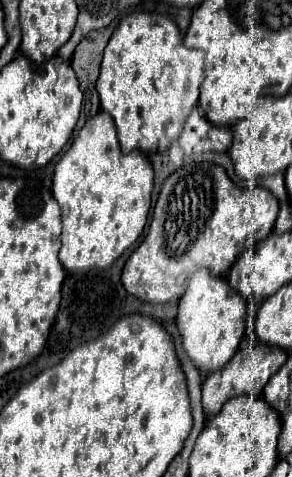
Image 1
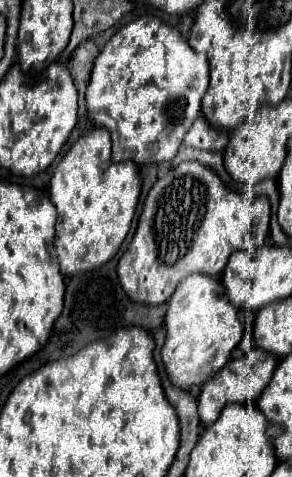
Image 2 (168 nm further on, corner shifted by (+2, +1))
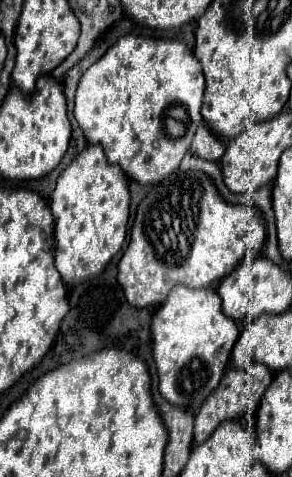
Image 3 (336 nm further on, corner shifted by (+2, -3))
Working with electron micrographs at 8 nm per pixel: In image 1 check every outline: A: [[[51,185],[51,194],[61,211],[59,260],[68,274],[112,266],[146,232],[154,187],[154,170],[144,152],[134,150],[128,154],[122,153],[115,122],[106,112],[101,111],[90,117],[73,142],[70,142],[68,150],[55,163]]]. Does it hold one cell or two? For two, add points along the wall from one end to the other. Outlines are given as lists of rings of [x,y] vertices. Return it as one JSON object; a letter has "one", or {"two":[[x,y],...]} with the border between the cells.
{"A":"one"}

